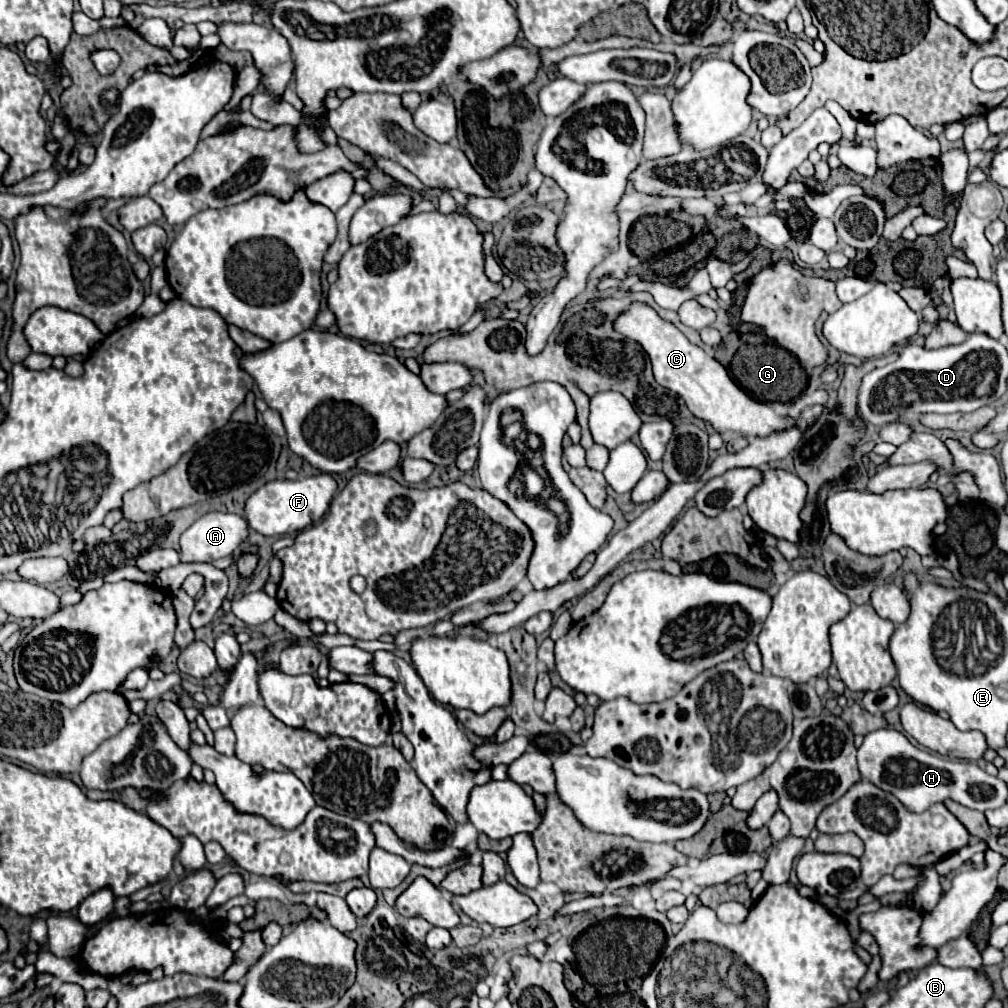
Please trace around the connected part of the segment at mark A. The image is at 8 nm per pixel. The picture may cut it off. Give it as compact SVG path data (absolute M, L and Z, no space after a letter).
M208 513L194 521L180 537L182 561L210 563L228 557L248 537L242 515Z

